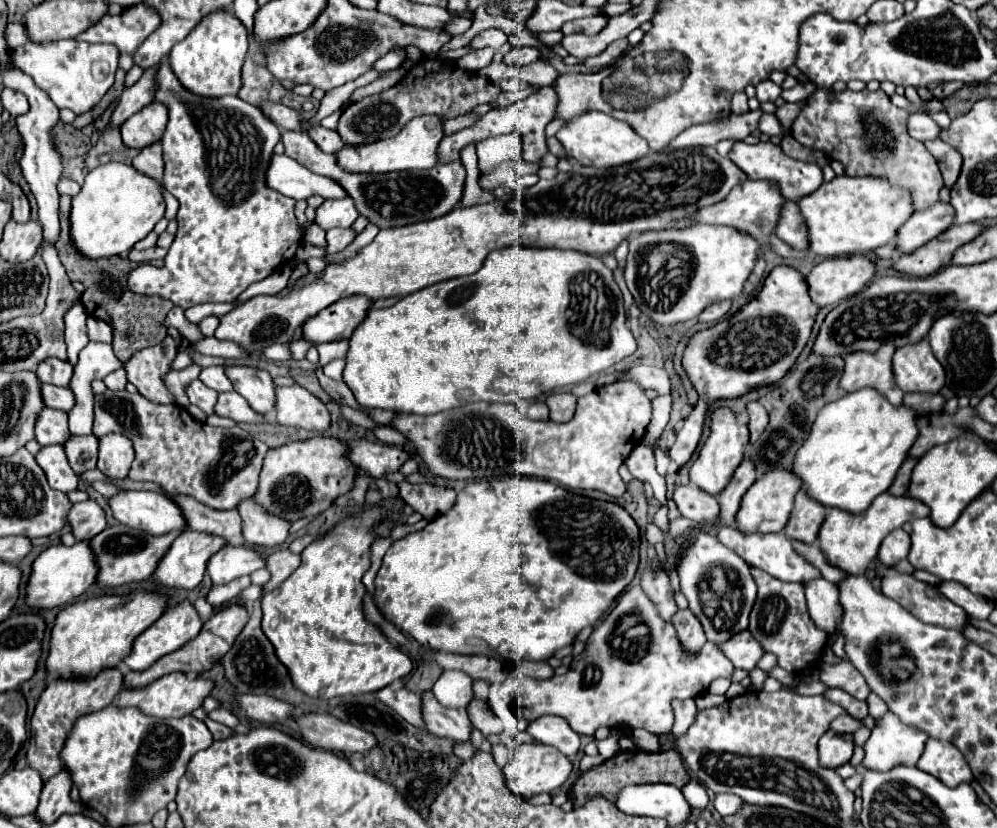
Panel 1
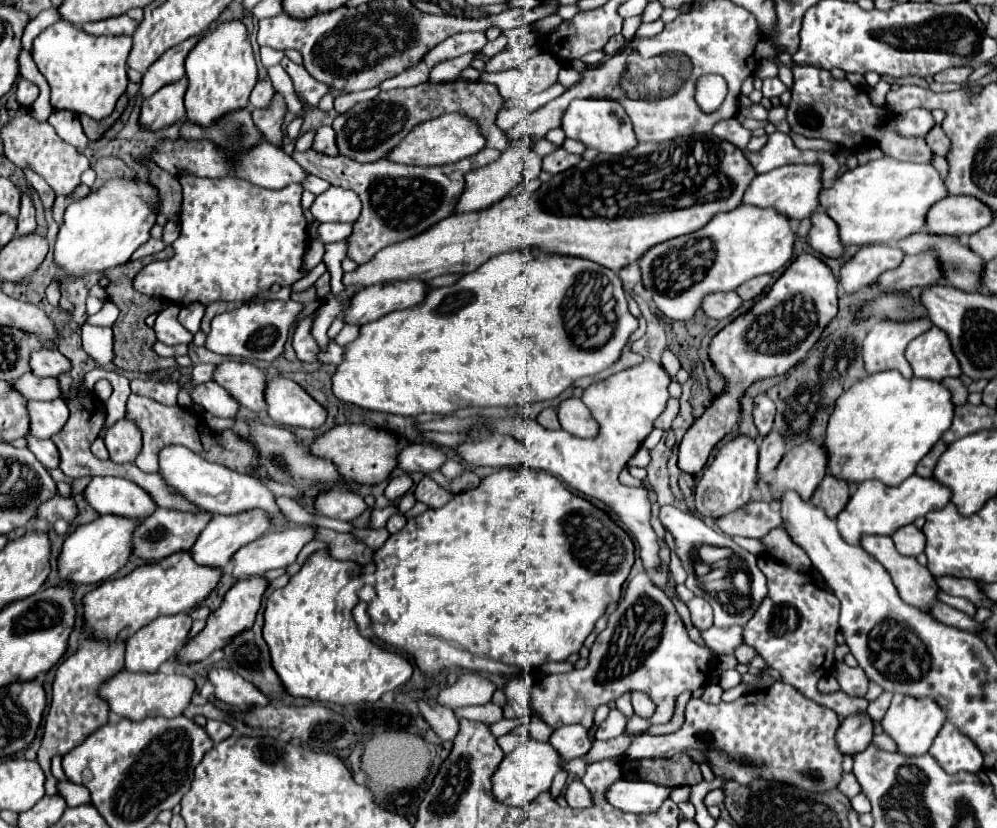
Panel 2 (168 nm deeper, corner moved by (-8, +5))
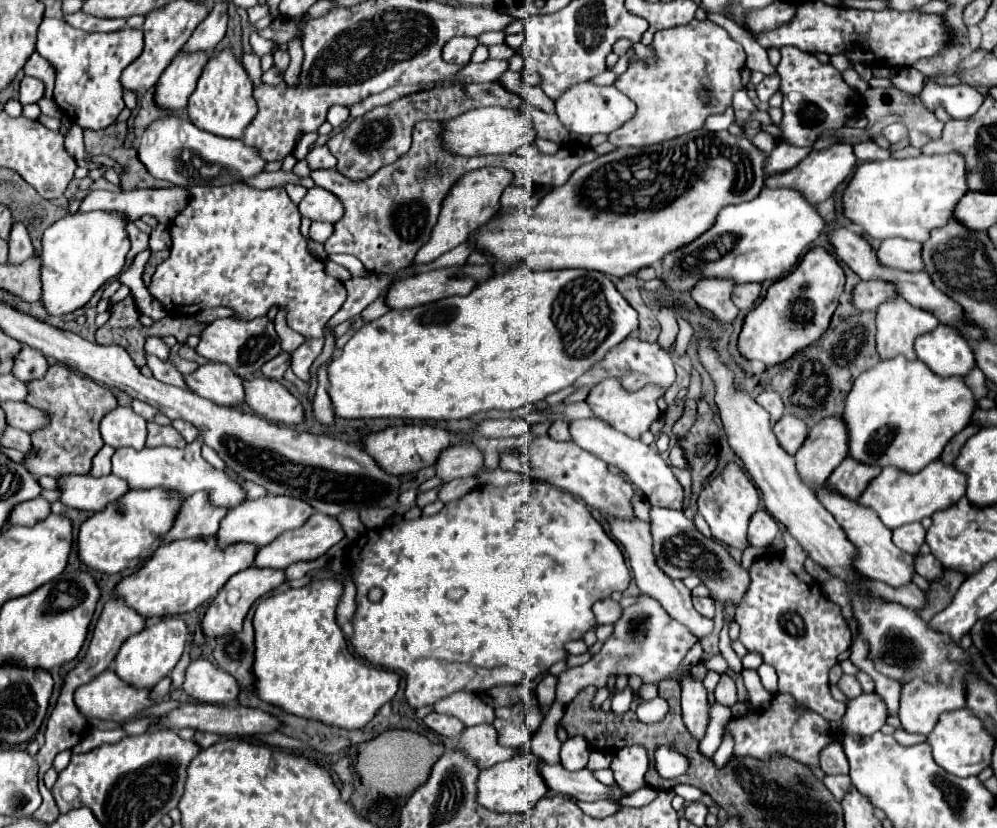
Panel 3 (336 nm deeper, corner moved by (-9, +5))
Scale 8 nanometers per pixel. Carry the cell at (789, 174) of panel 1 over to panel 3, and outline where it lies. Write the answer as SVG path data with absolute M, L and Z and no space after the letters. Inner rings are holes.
M778 142L776 148L770 152L770 156L766 160L766 166L764 166L766 174L794 168L802 158L806 158L810 154L810 150L812 148L798 148L798 146L790 146L790 144Z

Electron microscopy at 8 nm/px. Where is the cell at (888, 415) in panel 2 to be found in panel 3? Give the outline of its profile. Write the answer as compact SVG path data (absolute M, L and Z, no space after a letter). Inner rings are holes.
M904 356L878 362L874 368L858 376L852 392L846 398L846 410L842 418L848 424L850 456L872 466L896 466L906 472L918 472L942 454L942 448L950 442L952 436L968 426L976 406L978 404L972 390L966 386L964 376L942 378L930 372L922 360L906 360Z

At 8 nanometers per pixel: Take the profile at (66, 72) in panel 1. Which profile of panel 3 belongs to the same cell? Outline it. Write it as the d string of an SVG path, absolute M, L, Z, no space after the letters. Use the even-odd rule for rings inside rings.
M44 18L38 28L36 52L56 70L54 100L62 112L84 130L102 130L124 110L124 88L120 84L122 70L132 64L144 48L142 30L122 28L110 34L90 34L76 30L64 20Z

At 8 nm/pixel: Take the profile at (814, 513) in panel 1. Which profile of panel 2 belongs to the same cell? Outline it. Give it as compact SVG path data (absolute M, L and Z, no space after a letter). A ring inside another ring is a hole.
M825 474L815 494L811 496L811 504L823 508L829 518L837 518L837 514L845 508L849 496L851 496L849 484L835 480L831 474Z

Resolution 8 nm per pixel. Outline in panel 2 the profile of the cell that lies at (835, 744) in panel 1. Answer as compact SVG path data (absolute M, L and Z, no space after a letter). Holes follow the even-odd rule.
M855 714L847 716L841 722L835 740L841 754L855 756L857 752L861 752L861 748L867 748L871 744L871 736L873 736L873 722L869 720L869 716Z

